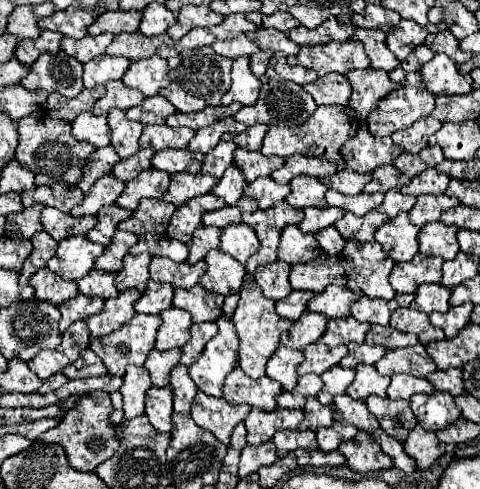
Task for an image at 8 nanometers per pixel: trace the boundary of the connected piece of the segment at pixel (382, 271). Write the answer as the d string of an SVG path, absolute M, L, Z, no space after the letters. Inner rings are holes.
M347 241L339 253L339 263L347 275L349 289L361 289L367 297L391 301L397 293L389 283L395 261L383 253L377 241Z

